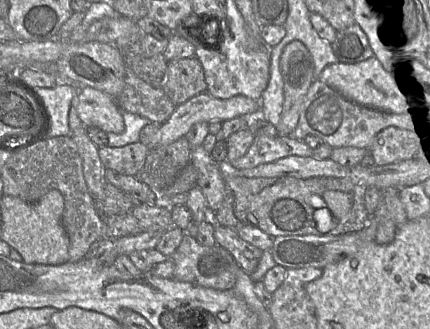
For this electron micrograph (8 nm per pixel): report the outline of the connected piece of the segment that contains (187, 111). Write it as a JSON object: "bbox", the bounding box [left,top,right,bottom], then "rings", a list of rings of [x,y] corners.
{"bbox":[157,92,260,146],"rings":[[[208,92],[200,93],[176,106],[171,116],[160,125],[157,146],[166,146],[185,137],[196,123],[224,122],[236,117],[252,119],[259,110],[260,101],[243,95],[220,99]]]}

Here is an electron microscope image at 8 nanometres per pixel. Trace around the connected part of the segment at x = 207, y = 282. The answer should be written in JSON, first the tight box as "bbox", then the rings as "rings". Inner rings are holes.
{"bbox":[171,232,241,290],"rings":[[[188,232],[184,235],[180,246],[171,256],[171,259],[175,265],[174,279],[216,290],[233,290],[238,270],[241,269],[227,250],[218,245],[202,246],[194,235]]]}

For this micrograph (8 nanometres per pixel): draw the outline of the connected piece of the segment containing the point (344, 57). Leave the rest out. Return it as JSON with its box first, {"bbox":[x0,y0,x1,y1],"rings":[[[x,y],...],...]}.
{"bbox":[331,25,373,64],"rings":[[[357,25],[338,31],[331,47],[340,63],[355,64],[373,58],[366,36]]]}

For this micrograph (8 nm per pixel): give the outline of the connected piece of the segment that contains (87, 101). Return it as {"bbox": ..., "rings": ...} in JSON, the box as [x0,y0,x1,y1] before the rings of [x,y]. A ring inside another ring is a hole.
{"bbox":[77,87,125,134],"rings":[[[83,87],[78,93],[77,113],[86,128],[96,127],[106,133],[120,134],[125,129],[123,111],[105,92]]]}

